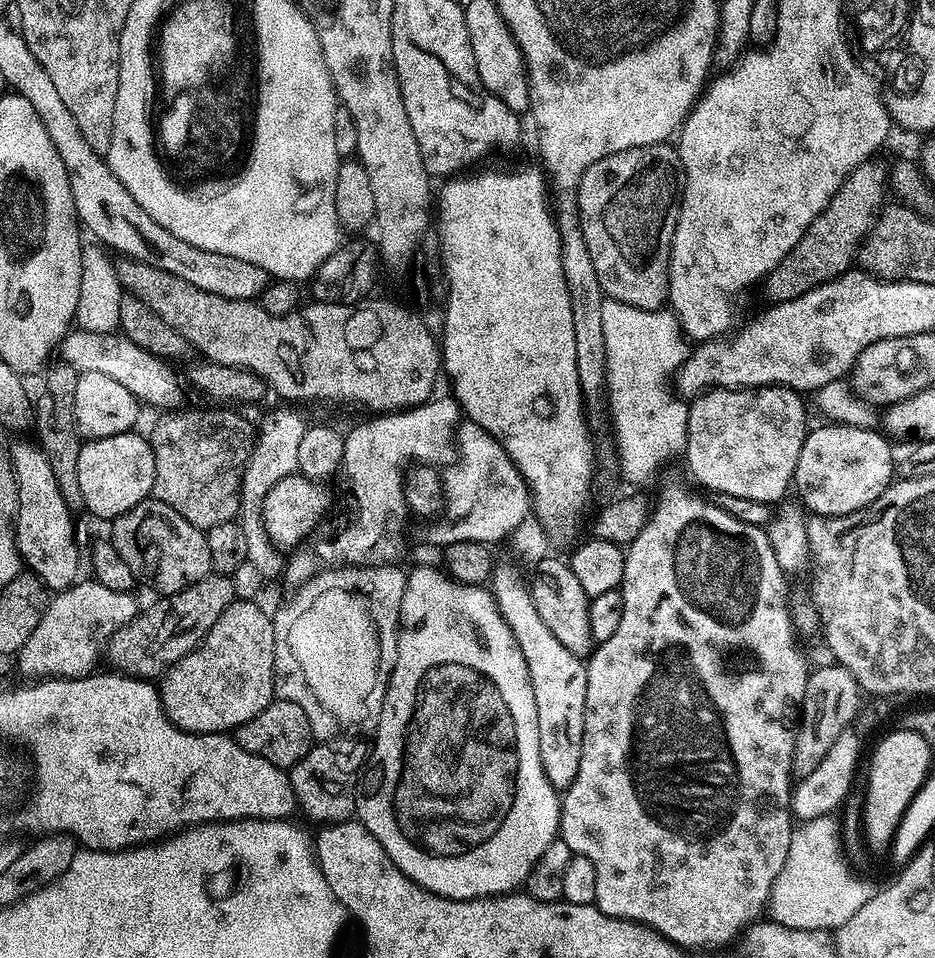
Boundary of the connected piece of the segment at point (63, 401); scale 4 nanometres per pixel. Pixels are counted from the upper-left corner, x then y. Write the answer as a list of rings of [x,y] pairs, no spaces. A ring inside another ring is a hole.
[[[56,362],[52,369],[49,367],[43,373],[44,385],[40,388],[40,397],[34,400],[36,409],[36,423],[34,425],[35,439],[46,454],[54,476],[58,478],[59,489],[66,498],[68,507],[73,510],[84,508],[82,489],[78,487],[78,450],[82,443],[80,431],[76,428],[76,415],[74,414],[74,393],[78,390],[80,373],[74,366]]]

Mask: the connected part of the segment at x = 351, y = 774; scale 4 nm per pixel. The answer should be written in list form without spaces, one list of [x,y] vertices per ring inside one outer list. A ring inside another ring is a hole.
[[[337,738],[331,742],[313,743],[311,750],[288,772],[291,795],[296,795],[300,808],[312,820],[321,820],[321,825],[342,824],[356,816],[356,797],[358,795],[358,777],[366,764],[366,744],[360,740]]]

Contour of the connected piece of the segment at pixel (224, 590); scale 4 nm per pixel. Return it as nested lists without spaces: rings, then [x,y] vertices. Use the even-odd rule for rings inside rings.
[[[209,574],[194,586],[173,596],[160,596],[157,604],[148,609],[137,611],[136,616],[126,622],[126,626],[112,635],[106,649],[107,659],[112,659],[113,669],[137,678],[160,678],[172,665],[186,654],[190,654],[218,622],[222,610],[237,599],[232,577]],[[156,676],[156,677],[152,677]]]

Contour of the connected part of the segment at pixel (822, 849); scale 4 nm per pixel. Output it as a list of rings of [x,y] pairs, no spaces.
[[[835,815],[806,821],[793,827],[786,866],[772,887],[771,919],[802,932],[837,930],[862,910],[870,897],[868,884],[854,871],[841,844],[841,825]]]

